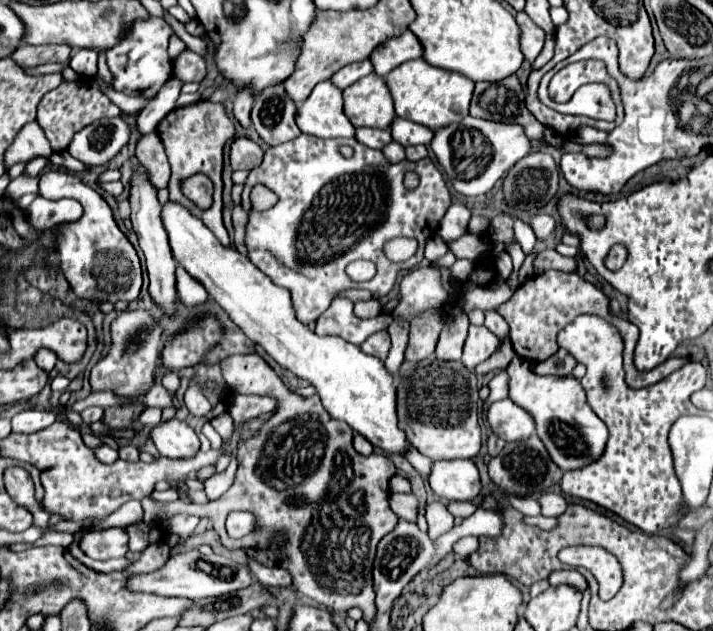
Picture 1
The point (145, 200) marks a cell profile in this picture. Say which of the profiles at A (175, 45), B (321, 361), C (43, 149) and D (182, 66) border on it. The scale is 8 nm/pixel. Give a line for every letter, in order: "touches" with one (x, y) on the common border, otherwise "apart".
A: apart
B: touches (167, 237)
C: apart
D: apart

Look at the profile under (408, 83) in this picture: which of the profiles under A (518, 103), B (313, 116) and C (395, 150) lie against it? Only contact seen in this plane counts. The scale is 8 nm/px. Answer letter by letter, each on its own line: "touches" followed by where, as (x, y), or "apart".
A: touches (471, 99)
B: apart
C: apart

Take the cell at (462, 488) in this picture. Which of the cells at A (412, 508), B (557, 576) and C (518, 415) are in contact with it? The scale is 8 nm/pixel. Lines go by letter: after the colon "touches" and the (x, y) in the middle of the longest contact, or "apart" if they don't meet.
A: apart
B: apart
C: apart

